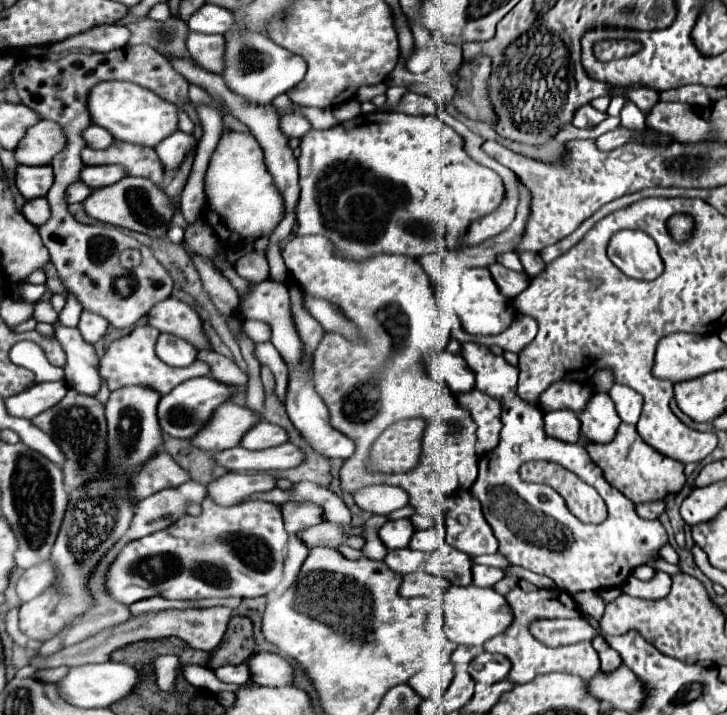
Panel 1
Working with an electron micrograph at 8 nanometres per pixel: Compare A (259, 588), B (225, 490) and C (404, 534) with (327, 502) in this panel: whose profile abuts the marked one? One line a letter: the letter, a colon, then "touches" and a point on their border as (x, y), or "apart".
A: touches (266, 501)
B: touches (262, 492)
C: apart

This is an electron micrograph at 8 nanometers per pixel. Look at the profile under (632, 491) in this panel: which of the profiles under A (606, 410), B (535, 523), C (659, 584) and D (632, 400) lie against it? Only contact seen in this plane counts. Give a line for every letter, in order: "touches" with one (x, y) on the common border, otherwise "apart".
A: touches (605, 443)
B: touches (605, 477)
C: apart
D: touches (628, 423)

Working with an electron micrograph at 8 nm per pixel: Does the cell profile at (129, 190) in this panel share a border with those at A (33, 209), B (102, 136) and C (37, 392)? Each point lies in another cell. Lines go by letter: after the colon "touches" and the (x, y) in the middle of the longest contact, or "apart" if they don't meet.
A: apart
B: apart
C: apart

